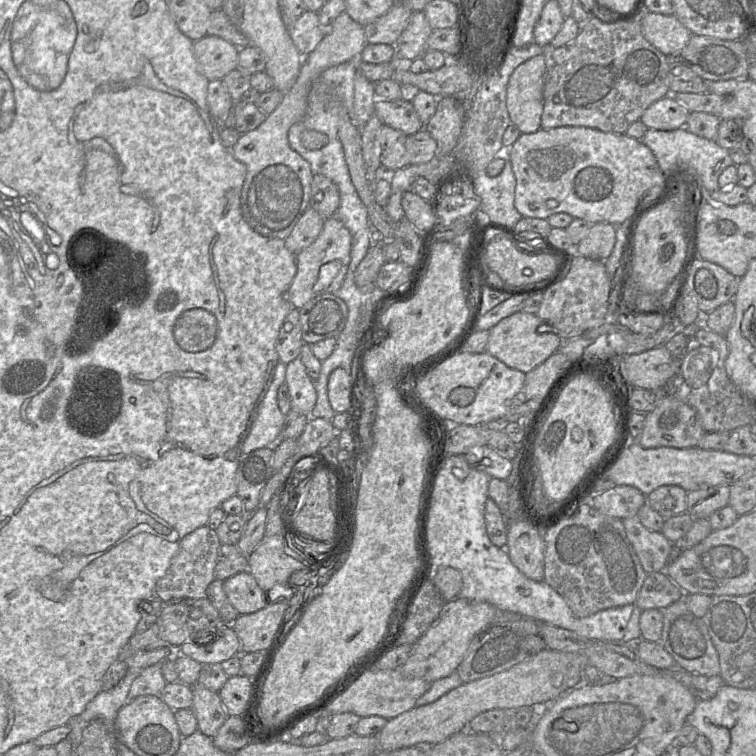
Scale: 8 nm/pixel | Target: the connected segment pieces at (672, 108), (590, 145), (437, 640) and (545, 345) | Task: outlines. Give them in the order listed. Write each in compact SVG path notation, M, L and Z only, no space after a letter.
M667 95L653 102L642 114L640 120L648 127L657 130L674 130L685 127L690 111Z
M559 126L554 128L540 128L534 133L521 133L518 139L511 146L510 161L512 169L516 178L515 198L514 204L517 211L522 217L532 217L547 219L555 213L565 212L574 218L581 218L591 223L606 222L613 225L620 225L626 223L638 202L648 195L660 195L671 184L667 175L661 170L656 157L651 149L646 146L641 140L629 137L628 135L604 132L597 128L584 127L584 126Z
M465 598L445 601L438 617L413 644L410 656L397 669L406 677L421 678L429 683L449 676L456 671L472 640L496 621L498 613L498 609L488 602Z
M518 311L503 318L489 330L486 352L508 367L527 373L552 355L560 343L561 338L541 318Z

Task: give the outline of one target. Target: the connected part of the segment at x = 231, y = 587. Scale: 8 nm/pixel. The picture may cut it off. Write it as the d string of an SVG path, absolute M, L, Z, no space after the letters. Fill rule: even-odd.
M248 570L224 580L223 589L239 615L254 613L267 605L263 590Z

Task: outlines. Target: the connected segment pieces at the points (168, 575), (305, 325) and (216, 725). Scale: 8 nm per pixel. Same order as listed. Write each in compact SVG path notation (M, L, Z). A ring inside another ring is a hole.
M207 525L187 534L180 541L178 551L171 559L166 572L156 583L155 596L164 604L182 599L206 598L207 589L215 579L214 571L220 545L216 531Z
M322 293L299 309L303 343L314 344L326 338L337 338L347 318L346 303L332 293Z
M197 683L192 686L192 711L197 719L197 730L211 739L229 717L218 692L210 691Z

